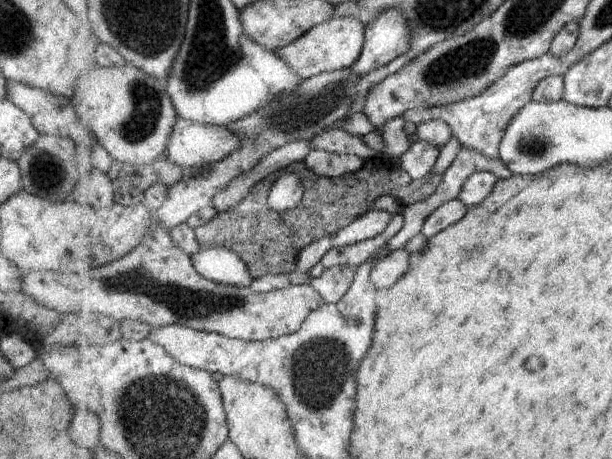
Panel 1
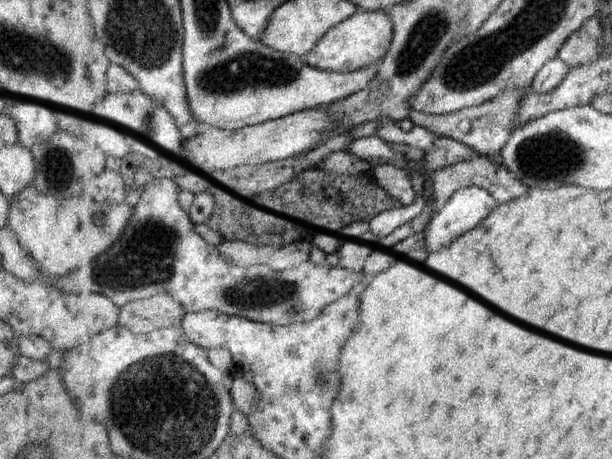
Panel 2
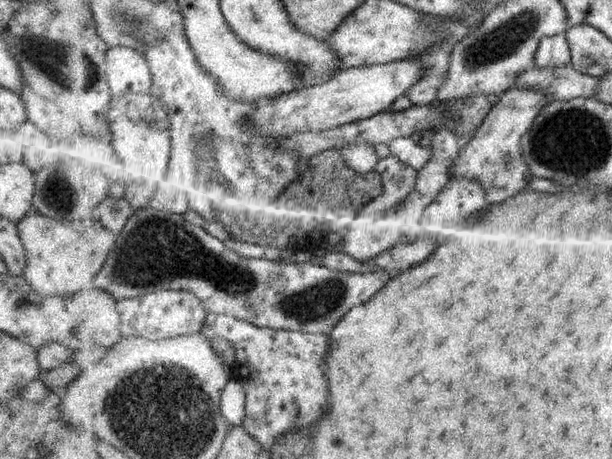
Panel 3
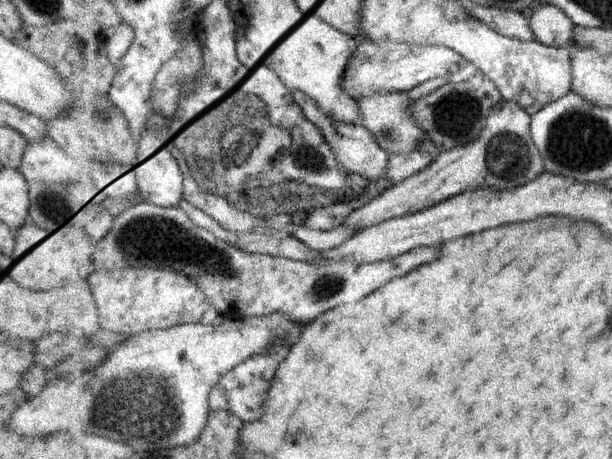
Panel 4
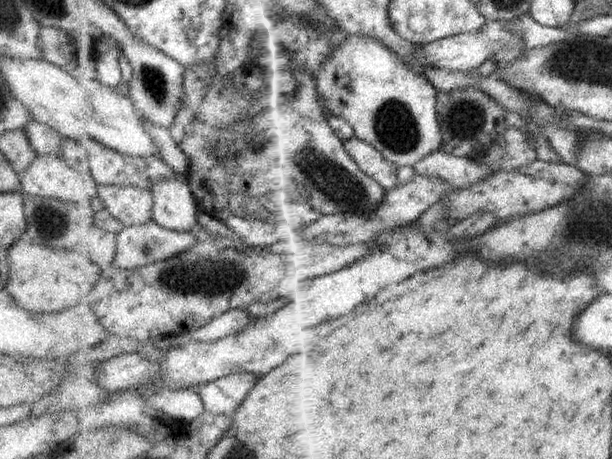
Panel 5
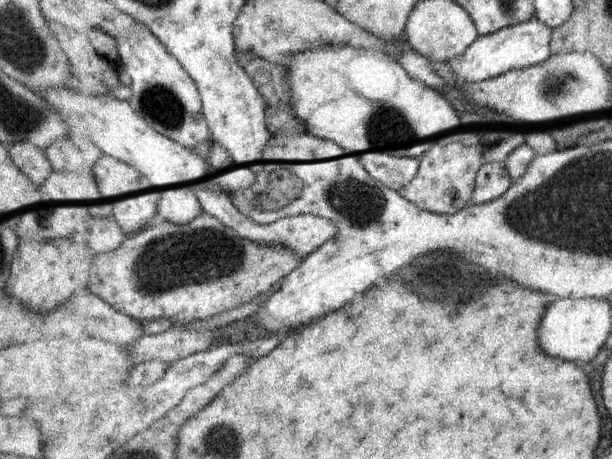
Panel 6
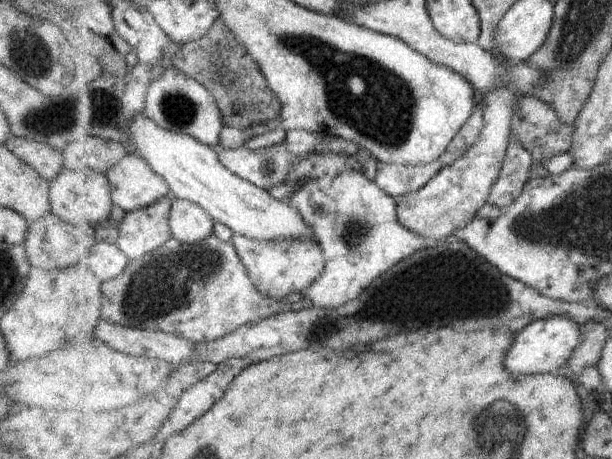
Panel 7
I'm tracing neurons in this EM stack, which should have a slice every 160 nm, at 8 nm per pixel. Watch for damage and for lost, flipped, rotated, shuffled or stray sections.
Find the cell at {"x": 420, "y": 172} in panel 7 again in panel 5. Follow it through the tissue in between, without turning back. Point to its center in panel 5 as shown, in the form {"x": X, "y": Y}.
{"x": 389, "y": 175}

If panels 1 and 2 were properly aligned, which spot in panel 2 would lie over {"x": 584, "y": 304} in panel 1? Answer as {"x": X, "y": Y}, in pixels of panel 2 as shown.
{"x": 579, "y": 317}

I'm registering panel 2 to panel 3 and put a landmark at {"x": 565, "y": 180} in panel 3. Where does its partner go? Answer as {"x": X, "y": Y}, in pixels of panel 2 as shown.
{"x": 567, "y": 191}

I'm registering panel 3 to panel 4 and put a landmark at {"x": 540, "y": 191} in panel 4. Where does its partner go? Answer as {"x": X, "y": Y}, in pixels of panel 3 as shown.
{"x": 538, "y": 195}

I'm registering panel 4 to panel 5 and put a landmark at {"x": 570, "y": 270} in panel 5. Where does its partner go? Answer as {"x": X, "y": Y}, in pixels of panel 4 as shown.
{"x": 568, "y": 272}

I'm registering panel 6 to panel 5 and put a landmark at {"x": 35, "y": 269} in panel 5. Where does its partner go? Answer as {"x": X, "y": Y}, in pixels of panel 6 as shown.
{"x": 31, "y": 247}

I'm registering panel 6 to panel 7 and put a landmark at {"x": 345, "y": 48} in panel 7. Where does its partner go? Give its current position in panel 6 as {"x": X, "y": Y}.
{"x": 348, "y": 65}

